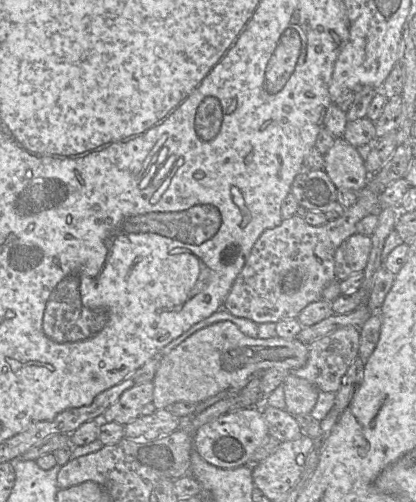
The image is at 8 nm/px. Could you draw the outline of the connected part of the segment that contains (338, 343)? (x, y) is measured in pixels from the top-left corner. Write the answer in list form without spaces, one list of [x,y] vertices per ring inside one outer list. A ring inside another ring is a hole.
[[[346,326],[308,344],[308,359],[305,365],[290,369],[289,373],[308,380],[319,391],[336,393],[349,366],[359,355],[360,328]]]

